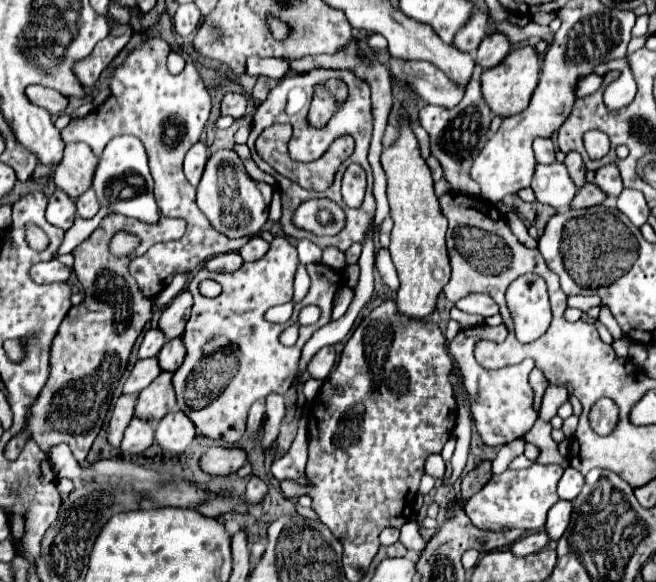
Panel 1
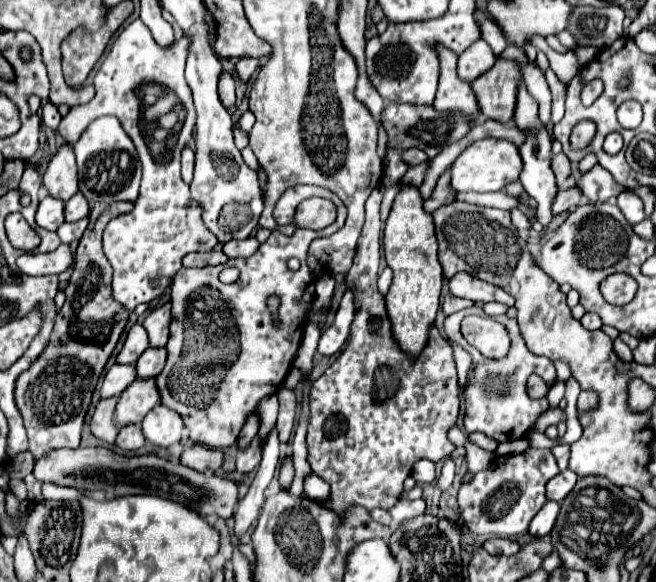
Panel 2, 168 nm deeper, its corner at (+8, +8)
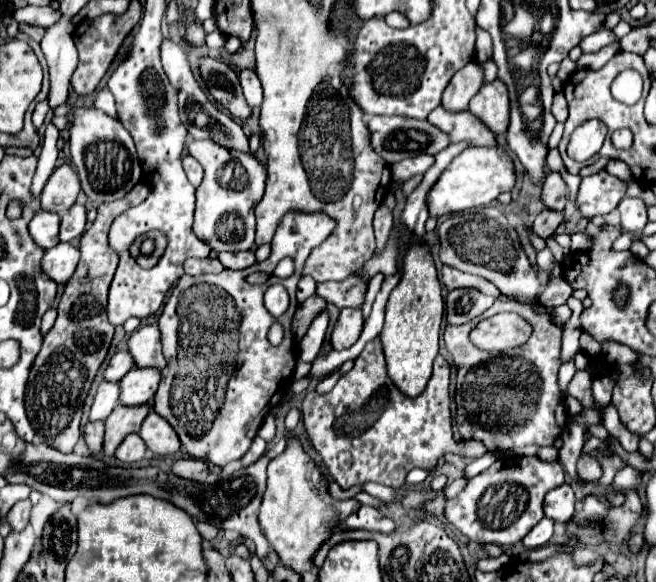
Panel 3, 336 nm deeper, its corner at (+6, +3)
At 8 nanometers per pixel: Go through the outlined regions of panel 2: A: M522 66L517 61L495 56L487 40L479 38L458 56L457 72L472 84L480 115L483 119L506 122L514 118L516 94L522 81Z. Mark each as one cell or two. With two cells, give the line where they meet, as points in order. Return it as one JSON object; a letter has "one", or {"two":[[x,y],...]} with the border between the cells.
{"A":{"two":[[499,57],[485,71],[472,83]]}}

